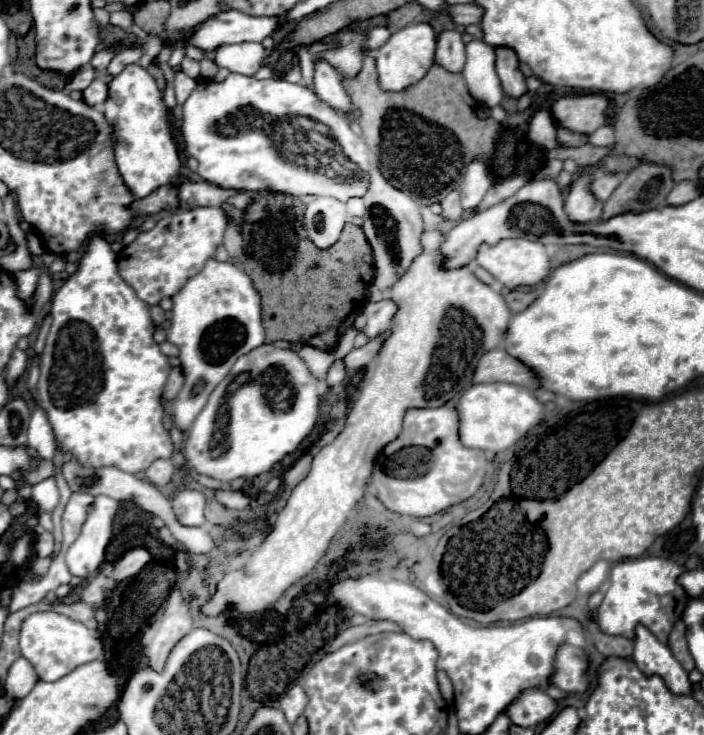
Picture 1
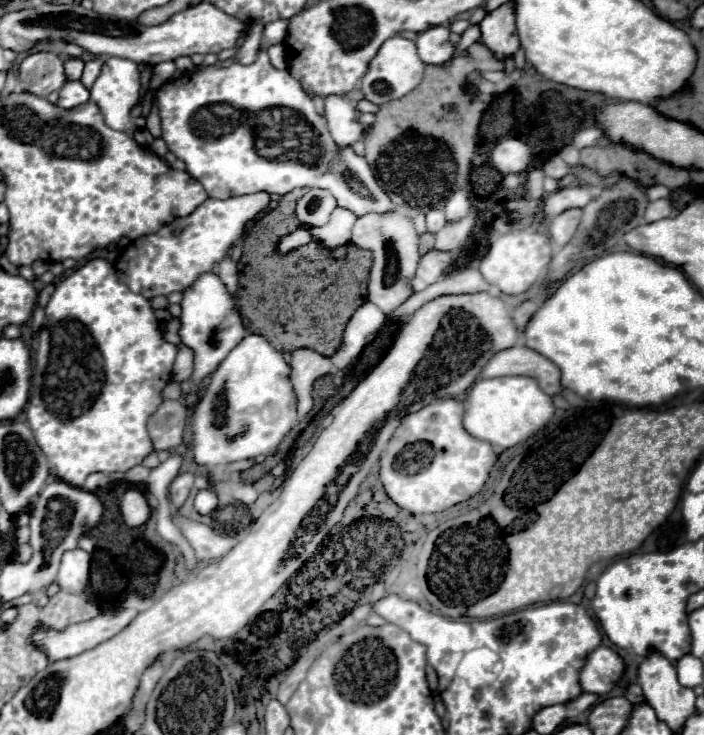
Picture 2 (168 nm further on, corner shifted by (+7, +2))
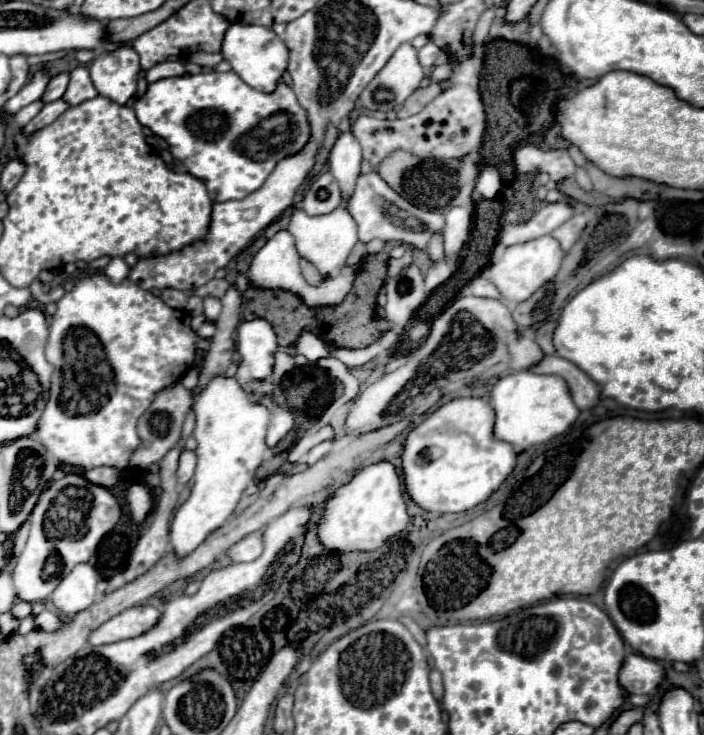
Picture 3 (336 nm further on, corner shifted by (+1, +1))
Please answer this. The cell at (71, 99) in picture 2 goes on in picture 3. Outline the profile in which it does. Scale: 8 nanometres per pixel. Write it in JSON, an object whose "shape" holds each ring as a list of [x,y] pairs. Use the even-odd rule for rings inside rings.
{"shape":[[[64,99],[46,103],[44,109],[42,109],[42,111],[40,111],[40,113],[26,125],[26,127],[22,127],[22,131],[24,131],[24,133],[34,133],[34,131],[38,131],[38,129],[50,125],[50,123],[52,123],[56,117],[60,117],[68,107],[70,107],[70,103],[64,101]]]}

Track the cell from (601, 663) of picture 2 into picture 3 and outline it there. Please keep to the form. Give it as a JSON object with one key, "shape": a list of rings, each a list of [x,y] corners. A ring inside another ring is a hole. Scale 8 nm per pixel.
{"shape":[[[628,653],[618,671],[620,687],[634,695],[652,693],[662,679],[664,679],[664,669],[654,659],[642,657],[640,653]]]}

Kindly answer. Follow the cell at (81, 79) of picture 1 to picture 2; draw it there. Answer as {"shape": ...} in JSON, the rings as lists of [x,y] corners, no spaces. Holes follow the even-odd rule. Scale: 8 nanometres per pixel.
{"shape":[[[50,52],[30,54],[18,70],[22,90],[46,98],[50,92],[60,90],[66,84],[64,62],[60,56]]]}

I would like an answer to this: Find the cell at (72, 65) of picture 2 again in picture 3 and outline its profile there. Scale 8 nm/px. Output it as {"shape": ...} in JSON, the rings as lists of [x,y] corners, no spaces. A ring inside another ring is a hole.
{"shape":[[[66,71],[66,73],[56,75],[56,77],[50,81],[50,85],[48,85],[46,93],[42,95],[42,101],[44,101],[44,103],[50,103],[50,101],[60,99],[60,97],[66,93],[68,83],[70,83],[70,73],[68,73],[68,71]]]}

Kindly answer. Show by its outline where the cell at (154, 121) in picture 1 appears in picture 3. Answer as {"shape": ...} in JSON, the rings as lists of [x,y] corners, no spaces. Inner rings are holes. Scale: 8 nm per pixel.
{"shape":[[[134,49],[100,53],[88,69],[94,87],[102,97],[108,97],[118,105],[126,105],[136,95],[140,63]]]}

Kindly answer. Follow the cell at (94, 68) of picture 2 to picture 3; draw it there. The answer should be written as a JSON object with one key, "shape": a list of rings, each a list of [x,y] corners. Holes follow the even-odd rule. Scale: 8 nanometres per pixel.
{"shape":[[[76,67],[72,71],[72,79],[70,79],[70,85],[64,93],[64,101],[70,101],[70,105],[78,105],[86,99],[94,99],[98,95],[92,79],[90,79],[90,73],[86,67]]]}

